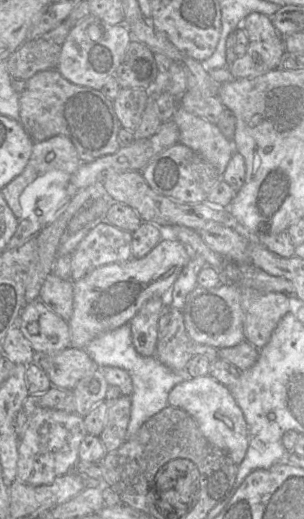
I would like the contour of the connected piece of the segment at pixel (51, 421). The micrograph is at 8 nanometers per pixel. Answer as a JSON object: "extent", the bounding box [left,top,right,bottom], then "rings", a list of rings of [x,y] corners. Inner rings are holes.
{"extent":[16,410,88,486],"rings":[[[59,410],[37,412],[18,445],[16,480],[32,486],[52,483],[72,470],[79,460],[79,447],[88,434],[84,417]]]}

